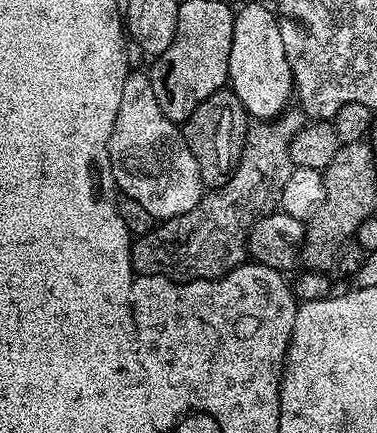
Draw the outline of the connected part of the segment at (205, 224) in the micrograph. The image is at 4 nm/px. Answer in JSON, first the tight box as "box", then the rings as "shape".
{"box":[131,107,305,279],"shape":[[[288,107],[278,117],[255,123],[247,130],[247,138],[241,151],[241,159],[229,179],[220,189],[204,192],[203,198],[185,215],[160,220],[145,235],[134,238],[131,243],[131,267],[144,277],[169,277],[172,279],[214,279],[233,271],[248,260],[247,237],[256,221],[268,212],[273,198],[285,187],[292,171],[291,140],[305,124],[305,114],[298,107]]]}

